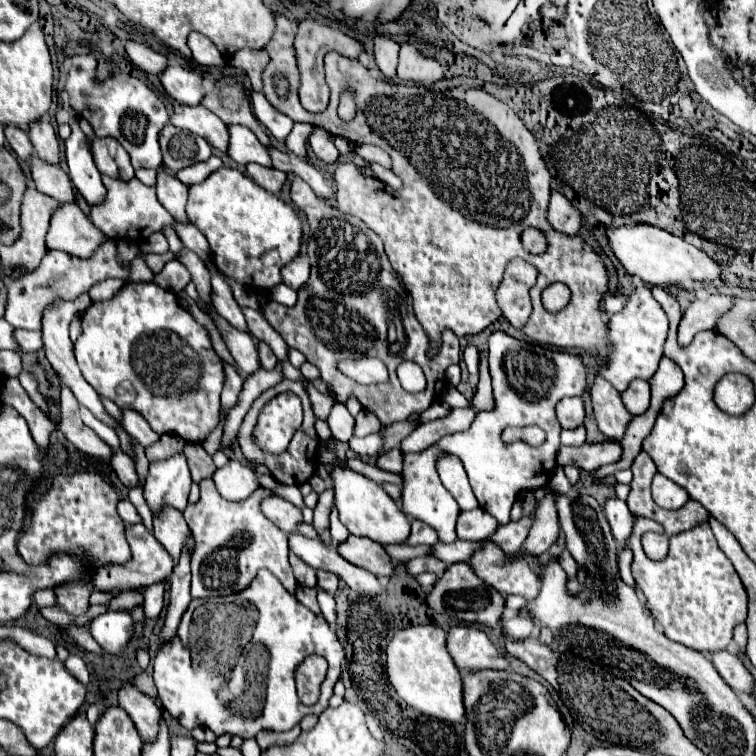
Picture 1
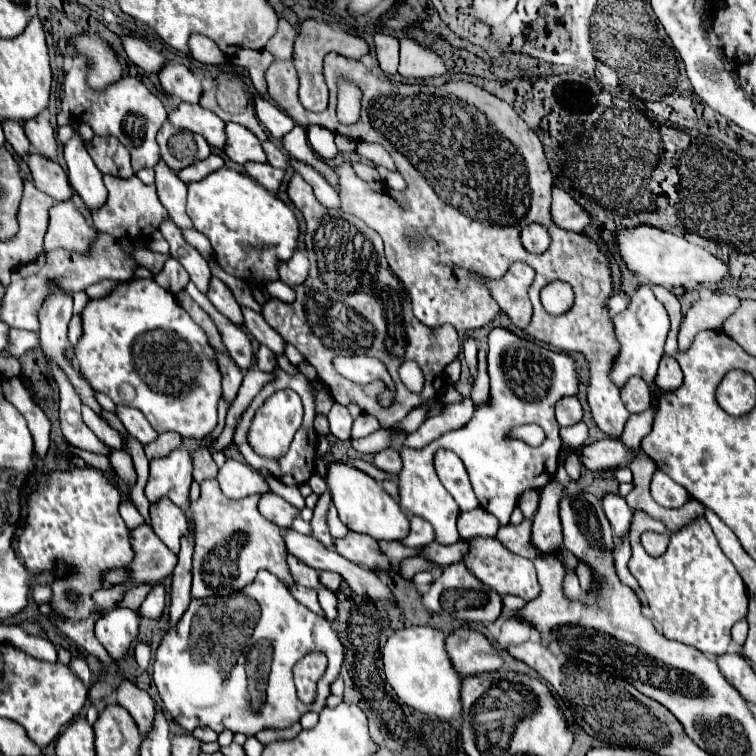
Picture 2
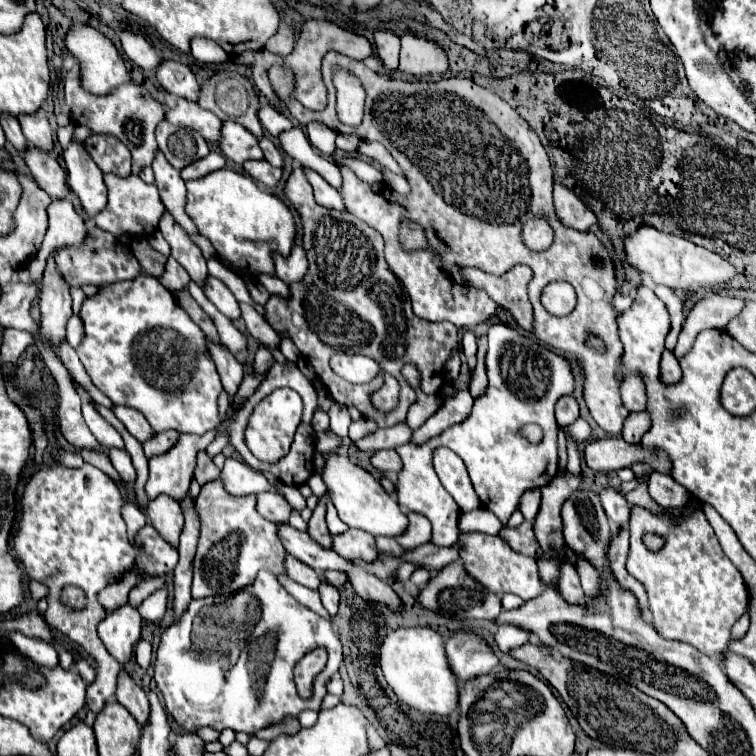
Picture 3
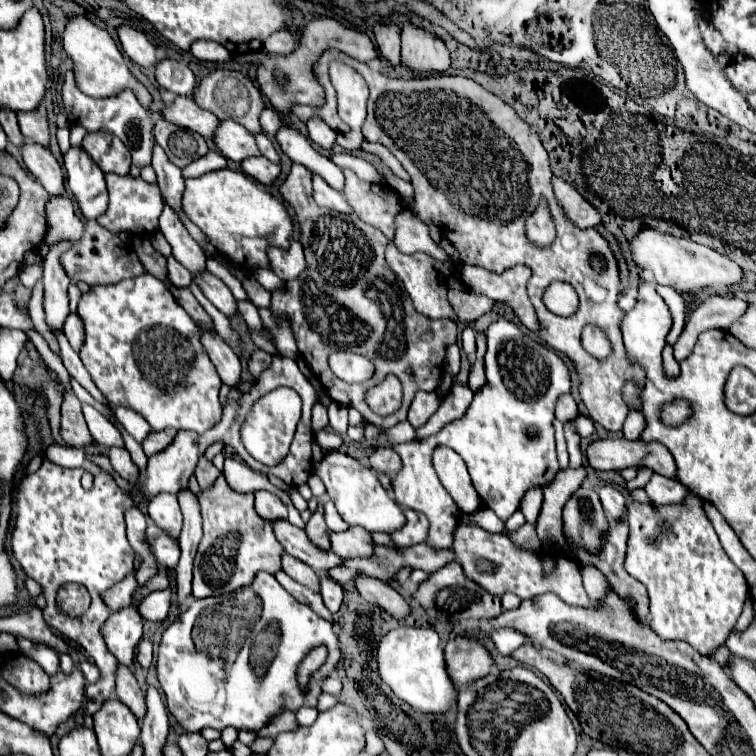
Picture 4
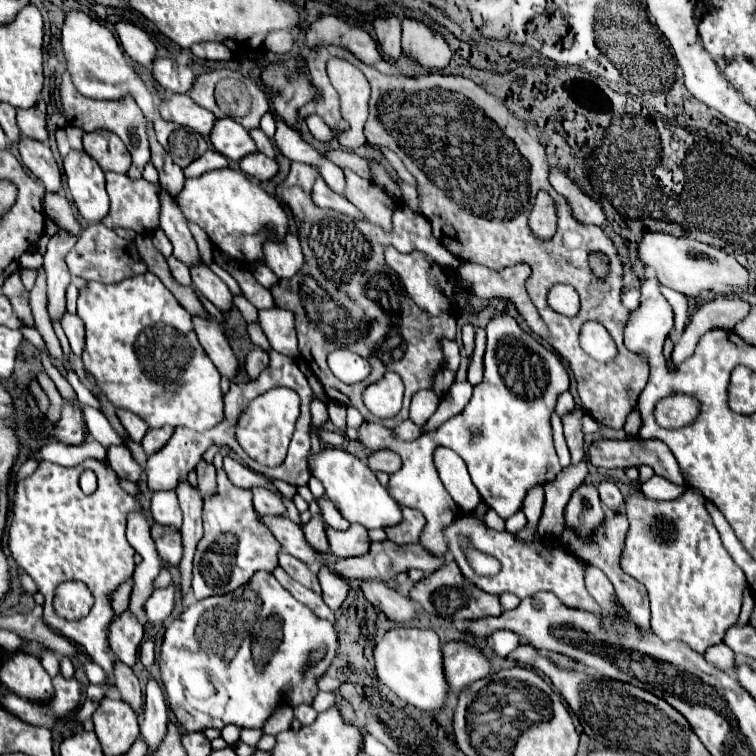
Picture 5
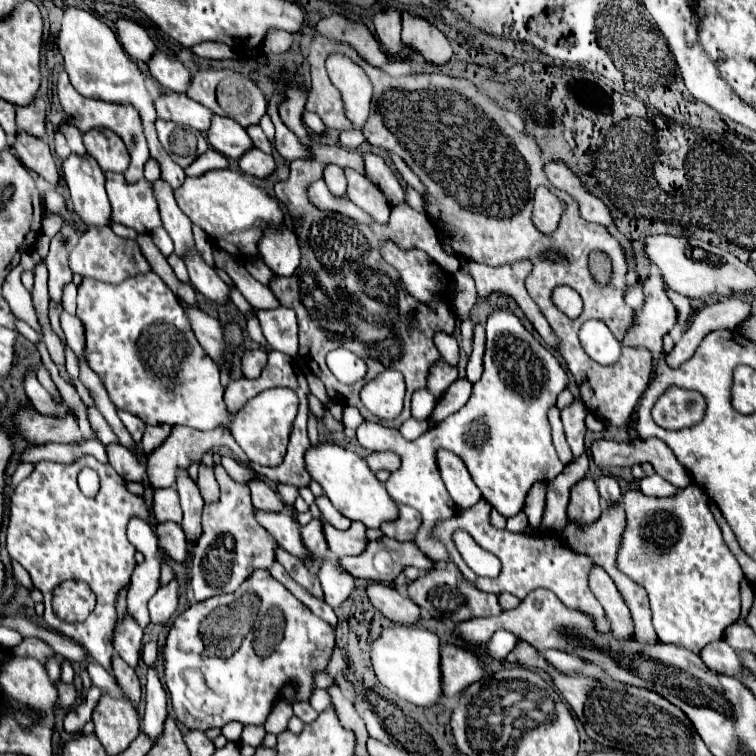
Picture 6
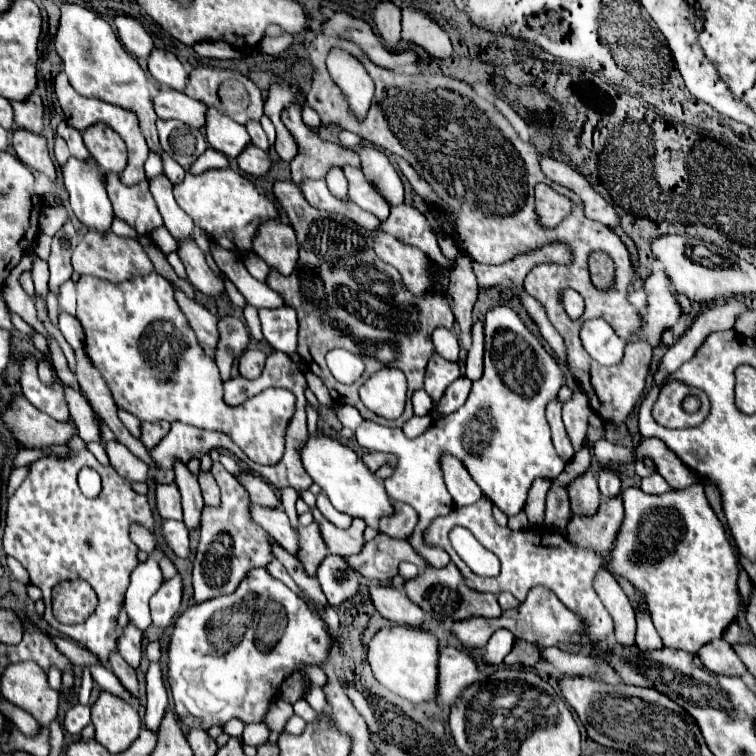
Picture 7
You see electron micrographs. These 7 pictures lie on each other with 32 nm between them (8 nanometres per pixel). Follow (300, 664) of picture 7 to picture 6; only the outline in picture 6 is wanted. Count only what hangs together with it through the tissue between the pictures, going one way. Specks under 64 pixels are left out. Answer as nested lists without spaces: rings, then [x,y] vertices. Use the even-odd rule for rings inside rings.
[[[256,570],[238,592],[196,602],[174,620],[162,650],[164,684],[170,694],[176,719],[188,730],[222,728],[228,722],[240,722],[242,726],[262,726],[274,702],[280,700],[280,690],[286,684],[296,688],[296,702],[308,702],[316,688],[314,674],[326,670],[334,648],[334,628],[304,608],[304,604],[300,604],[300,600],[296,600],[276,578],[272,578],[268,570]],[[242,598],[258,600],[258,608],[242,608]],[[222,608],[228,610],[226,624],[222,624]]]

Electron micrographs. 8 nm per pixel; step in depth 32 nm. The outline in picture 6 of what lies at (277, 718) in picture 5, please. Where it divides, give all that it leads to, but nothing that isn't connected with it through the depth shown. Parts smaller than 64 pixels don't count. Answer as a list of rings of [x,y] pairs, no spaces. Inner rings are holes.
[[[280,700],[274,704],[264,728],[270,732],[270,734],[280,734],[282,730],[288,728],[288,720],[292,718],[292,704]]]

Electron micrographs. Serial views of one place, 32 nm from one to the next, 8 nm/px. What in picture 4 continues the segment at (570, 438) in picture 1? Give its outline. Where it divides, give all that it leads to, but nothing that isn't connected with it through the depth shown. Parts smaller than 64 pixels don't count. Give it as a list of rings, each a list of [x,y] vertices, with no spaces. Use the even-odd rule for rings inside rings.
[[[582,415],[578,416],[578,418],[576,419],[576,431],[582,438],[586,438],[595,432],[595,426],[593,422],[589,420],[590,418],[588,419],[582,418],[588,417]]]

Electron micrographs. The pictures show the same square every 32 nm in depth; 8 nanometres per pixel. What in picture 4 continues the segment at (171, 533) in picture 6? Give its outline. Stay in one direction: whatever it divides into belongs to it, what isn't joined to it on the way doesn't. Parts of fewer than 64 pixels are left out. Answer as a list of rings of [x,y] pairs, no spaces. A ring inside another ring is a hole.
[[[148,522],[146,540],[150,544],[150,550],[154,552],[158,570],[174,570],[178,564],[178,558],[180,558],[178,542],[168,540],[168,536],[164,536],[164,532],[160,532],[152,522]]]

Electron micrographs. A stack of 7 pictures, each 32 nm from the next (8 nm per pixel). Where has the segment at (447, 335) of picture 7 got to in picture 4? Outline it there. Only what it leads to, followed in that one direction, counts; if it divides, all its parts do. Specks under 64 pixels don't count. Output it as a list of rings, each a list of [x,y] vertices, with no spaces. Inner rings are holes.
[[[452,346],[448,348],[448,358],[446,358],[446,372],[450,372],[452,376],[456,376],[460,370],[460,348]]]

